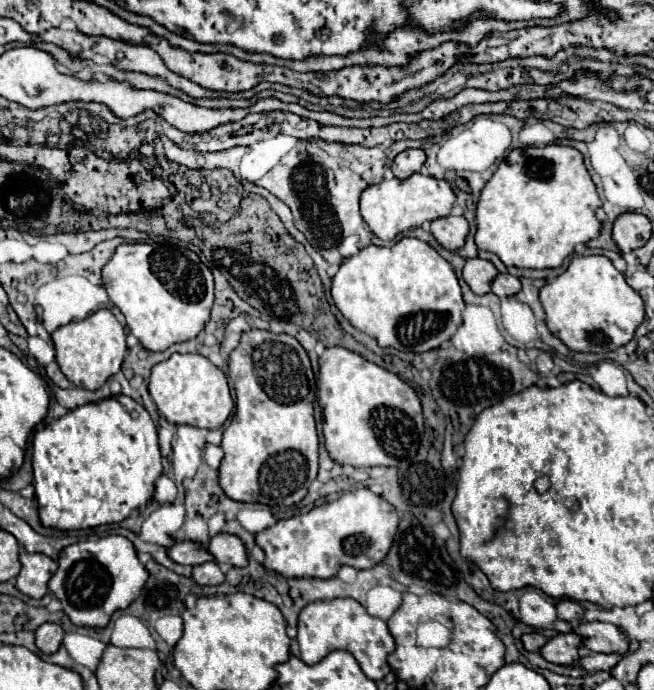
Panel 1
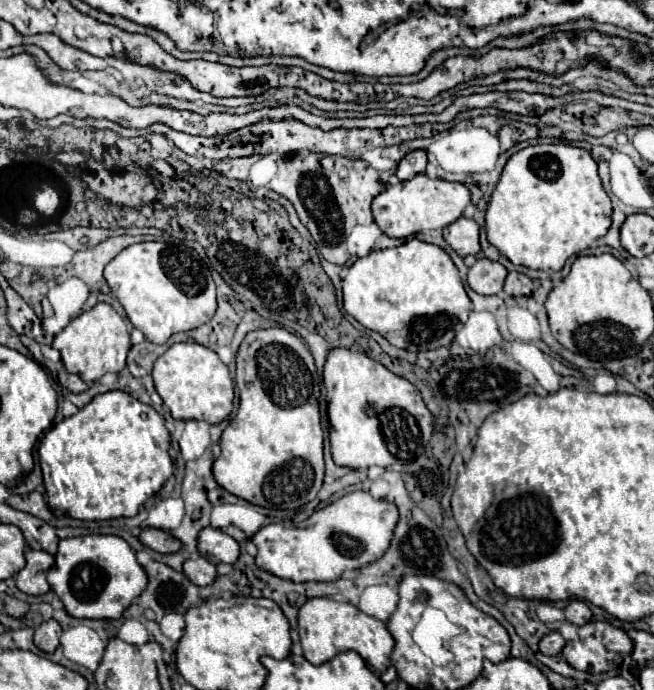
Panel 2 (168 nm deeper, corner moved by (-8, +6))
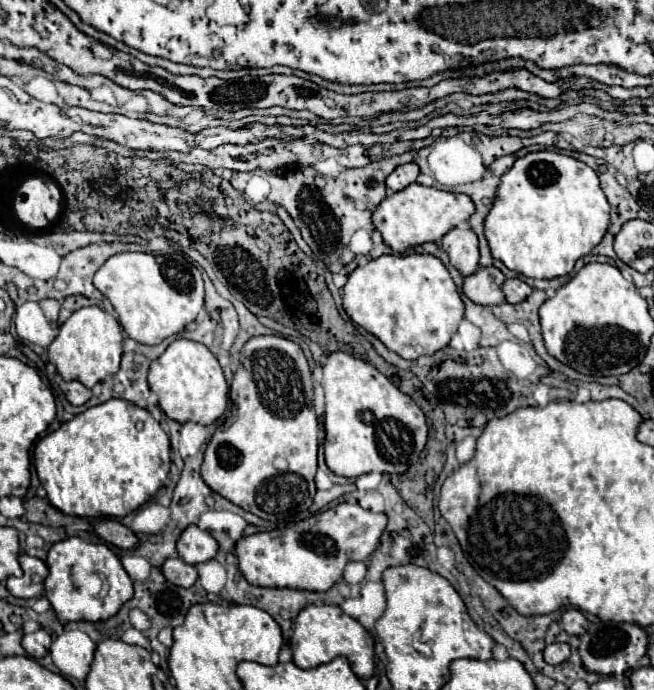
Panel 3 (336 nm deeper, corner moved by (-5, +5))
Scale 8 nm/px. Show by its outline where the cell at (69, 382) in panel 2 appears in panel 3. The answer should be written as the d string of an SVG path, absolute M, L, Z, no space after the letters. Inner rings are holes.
M75 380L73 382L61 382L61 390L73 406L81 406L91 398L91 390L85 388L81 382L75 382Z

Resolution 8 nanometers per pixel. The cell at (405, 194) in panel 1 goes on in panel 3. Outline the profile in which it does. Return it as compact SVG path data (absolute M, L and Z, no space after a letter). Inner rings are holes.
M413 182L407 188L393 192L391 196L379 202L379 206L373 212L373 226L381 232L385 244L389 244L393 252L405 252L409 246L415 244L439 242L441 236L445 236L451 228L455 228L461 222L467 222L473 212L473 200L467 194L445 192L433 186Z

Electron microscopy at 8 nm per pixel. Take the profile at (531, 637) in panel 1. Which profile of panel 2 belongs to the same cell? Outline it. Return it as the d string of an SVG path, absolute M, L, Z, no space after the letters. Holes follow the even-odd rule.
M552 631L552 633L548 633L548 635L540 641L540 651L542 651L544 655L560 655L562 649L564 649L564 645L566 645L564 637L562 637L558 631Z

